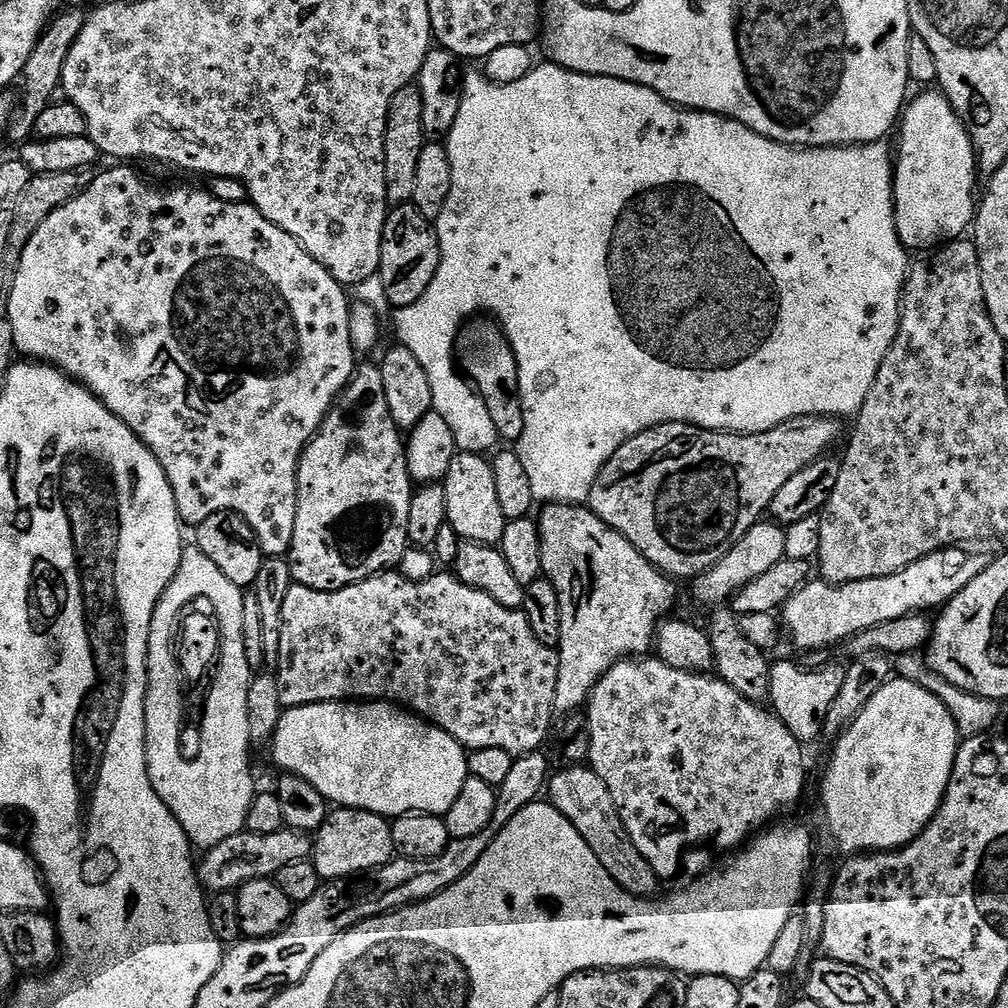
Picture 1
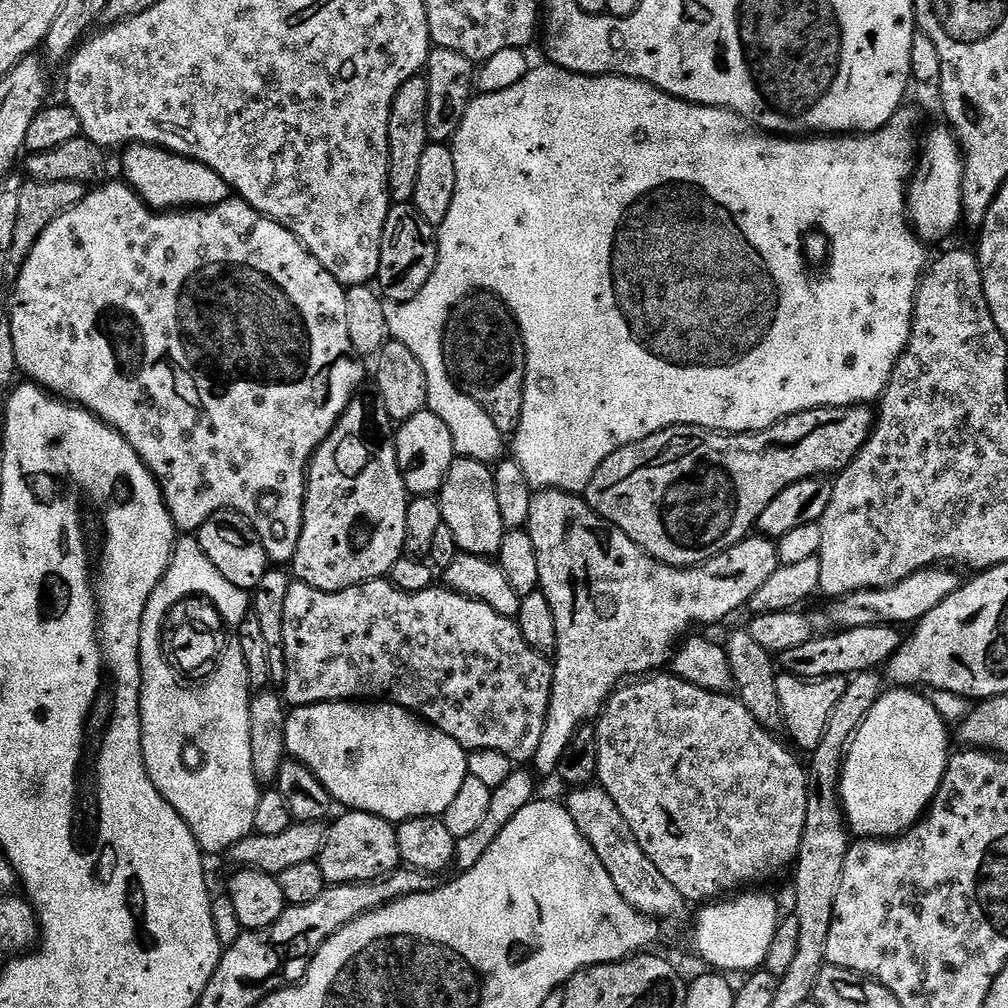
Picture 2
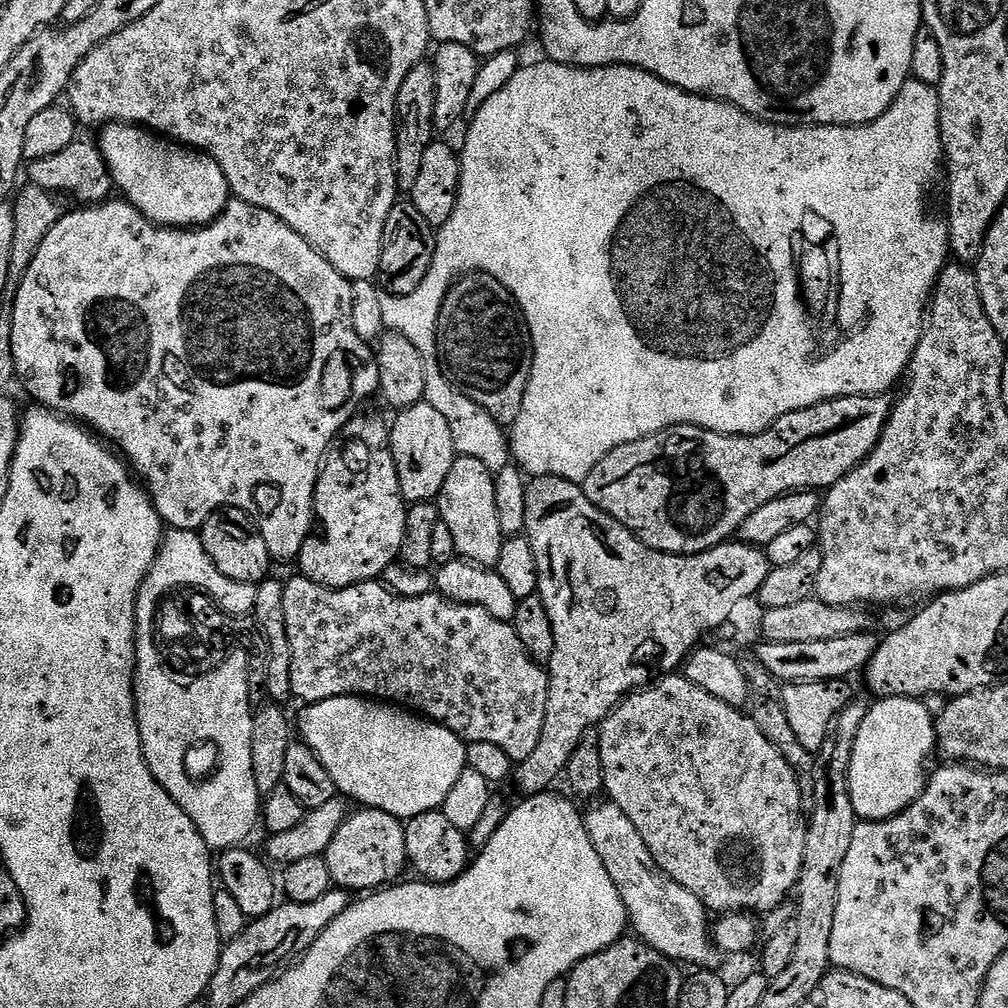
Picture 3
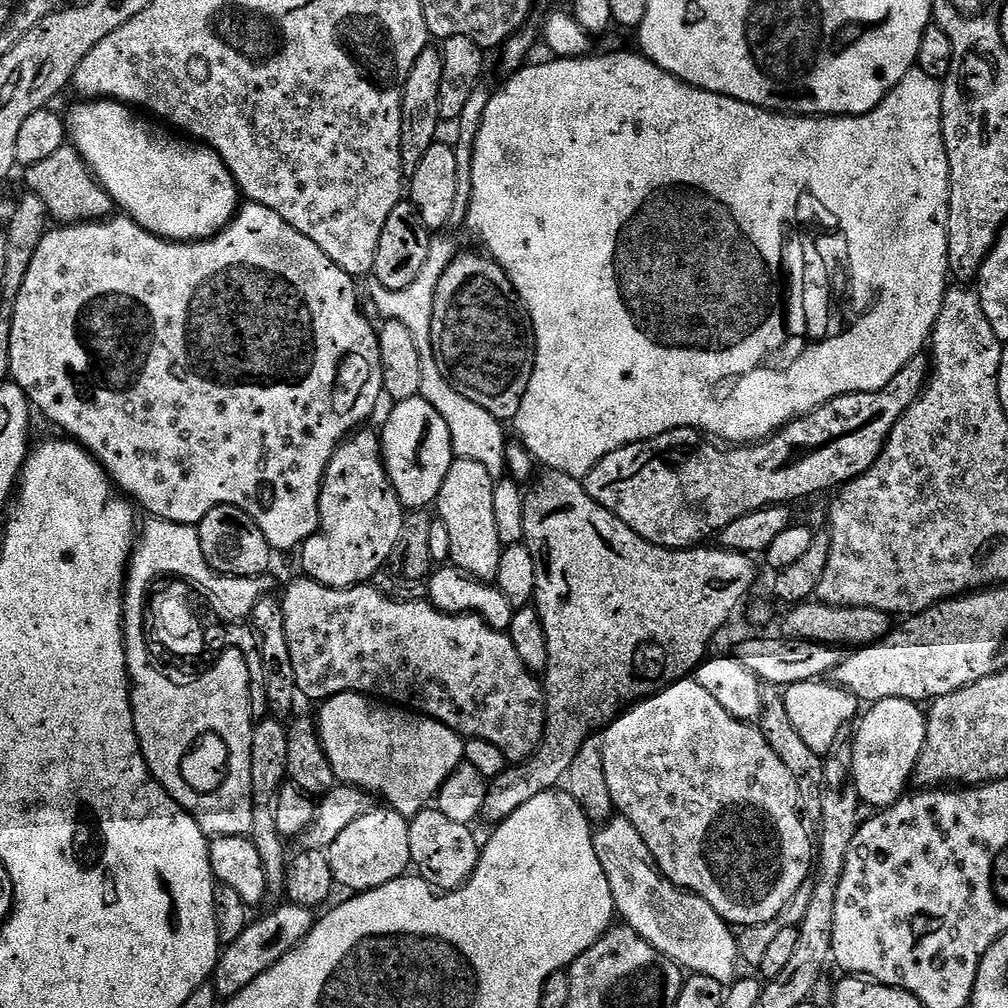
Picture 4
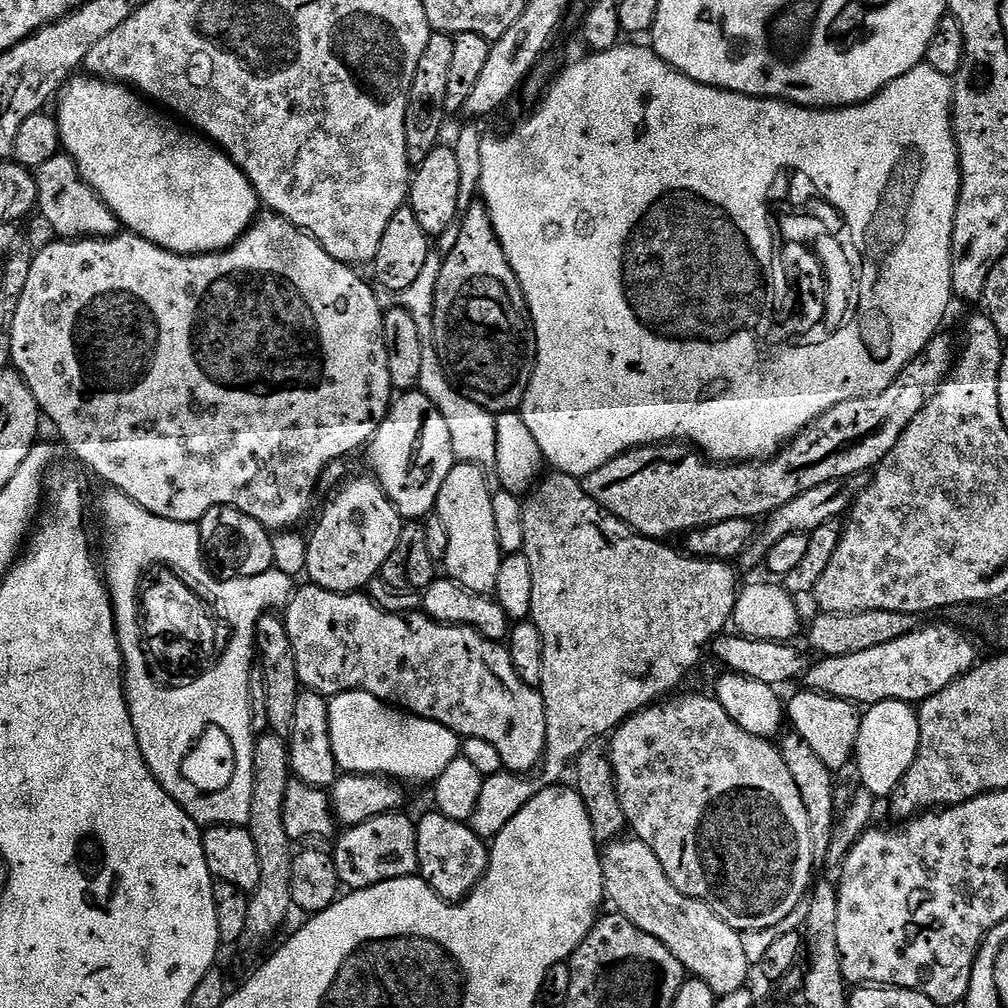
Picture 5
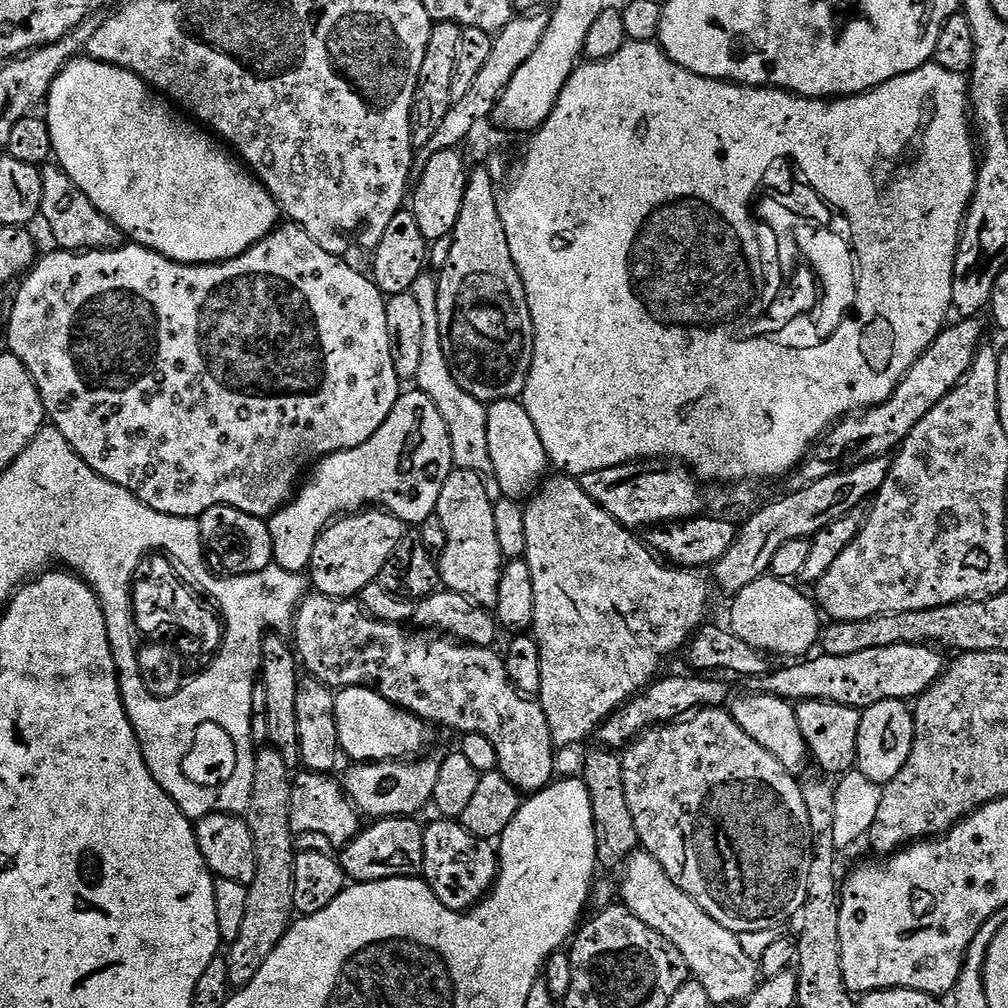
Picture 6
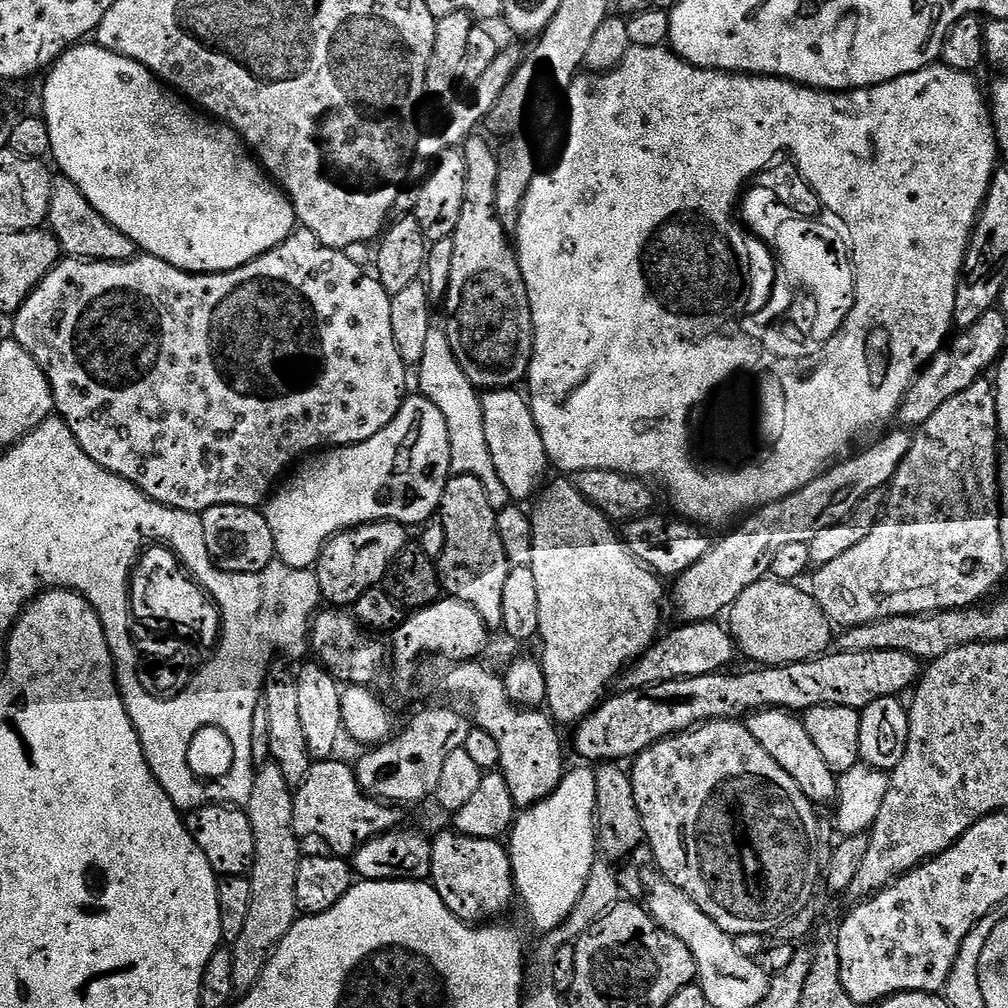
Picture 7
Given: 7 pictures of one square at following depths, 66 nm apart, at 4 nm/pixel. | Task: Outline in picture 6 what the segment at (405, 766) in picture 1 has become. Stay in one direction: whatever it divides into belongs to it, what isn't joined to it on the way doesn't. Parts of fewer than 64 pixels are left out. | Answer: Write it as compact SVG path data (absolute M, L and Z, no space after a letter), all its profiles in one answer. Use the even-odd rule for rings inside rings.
M341 688L336 692L336 721L340 751L349 761L402 760L415 757L428 740L425 721L391 704L373 688Z

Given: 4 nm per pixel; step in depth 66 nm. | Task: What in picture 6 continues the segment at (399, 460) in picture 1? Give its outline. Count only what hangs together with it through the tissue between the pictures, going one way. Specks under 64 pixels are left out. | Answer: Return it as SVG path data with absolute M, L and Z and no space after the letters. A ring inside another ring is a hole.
M361 510L333 520L314 546L310 565L311 587L313 584L319 595L339 600L359 597L362 589L379 581L386 558L394 554L394 546L402 542L405 531L404 521L383 510Z

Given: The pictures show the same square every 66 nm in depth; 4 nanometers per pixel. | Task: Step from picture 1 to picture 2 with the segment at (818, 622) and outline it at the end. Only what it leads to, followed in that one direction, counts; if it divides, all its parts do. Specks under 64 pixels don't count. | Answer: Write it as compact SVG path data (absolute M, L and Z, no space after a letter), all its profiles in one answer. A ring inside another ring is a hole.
M948 566L923 568L910 574L910 578L889 588L871 588L861 592L852 592L849 596L841 596L835 602L829 603L832 605L828 608L828 620L832 626L840 630L875 624L915 625L917 620L930 614L930 610L934 610L934 606L938 606L942 598L950 598L950 594L954 594L954 590L960 588L961 577L956 577L951 570L953 571Z

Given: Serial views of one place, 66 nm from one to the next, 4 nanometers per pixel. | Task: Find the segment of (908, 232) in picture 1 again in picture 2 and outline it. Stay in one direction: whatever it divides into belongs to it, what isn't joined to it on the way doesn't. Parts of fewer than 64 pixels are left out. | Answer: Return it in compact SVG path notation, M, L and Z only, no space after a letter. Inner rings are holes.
M947 126L936 128L928 137L923 137L922 147L918 152L918 163L910 177L906 193L906 211L916 239L923 240L925 245L933 246L944 240L956 227L961 227L964 211L962 210L962 174L964 158L960 154L960 143L956 140L952 129Z

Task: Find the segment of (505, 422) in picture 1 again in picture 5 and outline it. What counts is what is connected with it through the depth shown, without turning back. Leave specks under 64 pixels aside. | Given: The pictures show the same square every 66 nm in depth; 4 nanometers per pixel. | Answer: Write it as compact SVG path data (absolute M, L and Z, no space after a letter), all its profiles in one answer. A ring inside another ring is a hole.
M483 203L472 204L470 210L463 213L459 226L458 242L454 242L454 250L443 257L438 274L432 311L431 347L436 348L434 356L442 365L443 375L470 402L493 414L515 412L523 405L524 395L532 381L532 371L536 365L536 329L532 326L532 316L528 313L522 286L502 250Z

